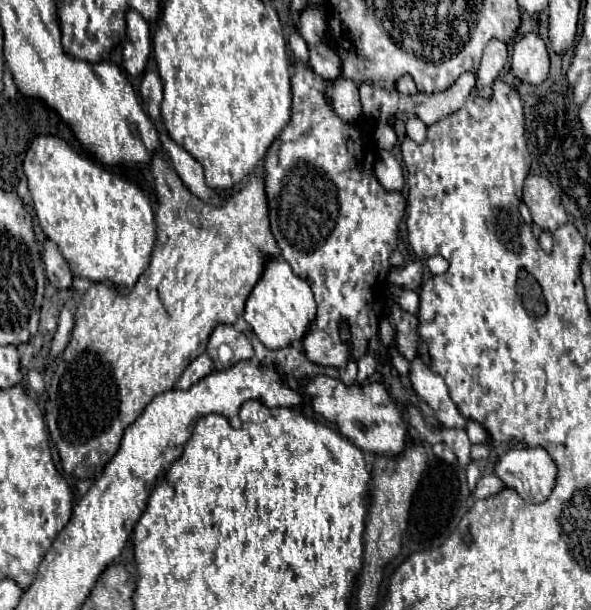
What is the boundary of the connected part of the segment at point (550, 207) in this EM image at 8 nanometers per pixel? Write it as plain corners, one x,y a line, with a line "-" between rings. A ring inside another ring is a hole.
529,175
525,179
523,201
529,207
533,221
541,231
553,233
555,229
567,223
565,207
561,205
561,199
557,197
557,191
551,187
549,179

